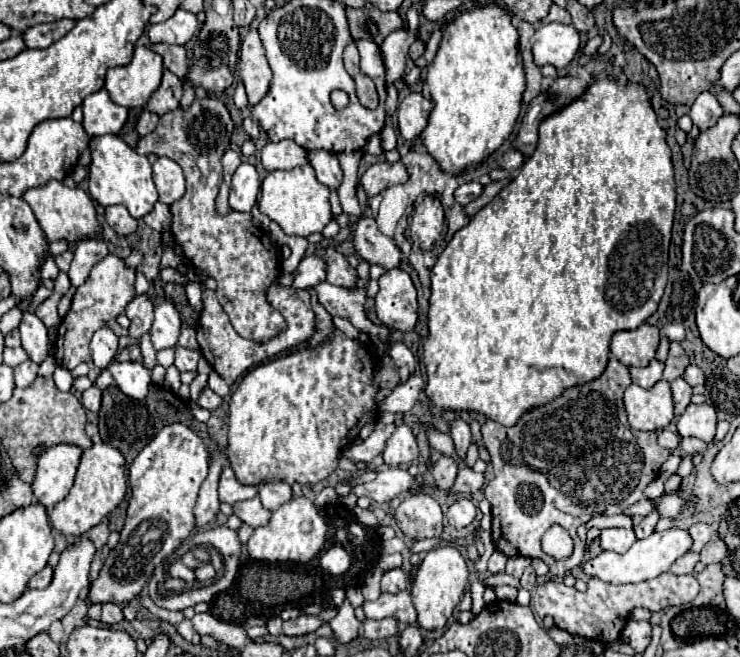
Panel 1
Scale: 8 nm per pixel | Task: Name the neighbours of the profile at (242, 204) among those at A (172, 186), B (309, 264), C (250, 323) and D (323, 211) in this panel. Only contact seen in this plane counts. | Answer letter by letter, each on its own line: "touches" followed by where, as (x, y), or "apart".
A: apart
B: apart
C: touches (240, 211)
D: touches (259, 192)

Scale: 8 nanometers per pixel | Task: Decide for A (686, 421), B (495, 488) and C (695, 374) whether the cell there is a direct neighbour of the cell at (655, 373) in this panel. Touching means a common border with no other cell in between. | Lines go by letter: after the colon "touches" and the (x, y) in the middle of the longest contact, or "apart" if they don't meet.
A: apart
B: touches (630, 374)
C: apart

